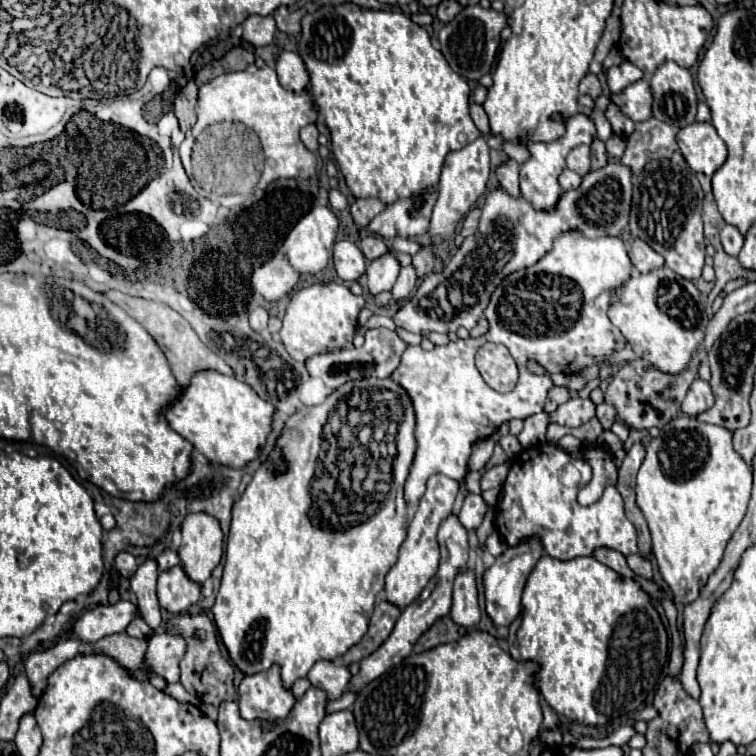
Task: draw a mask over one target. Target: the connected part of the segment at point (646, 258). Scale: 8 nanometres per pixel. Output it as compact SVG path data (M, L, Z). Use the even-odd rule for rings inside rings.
M632 238L628 242L628 256L638 272L650 272L664 264L664 258L648 242L640 238Z

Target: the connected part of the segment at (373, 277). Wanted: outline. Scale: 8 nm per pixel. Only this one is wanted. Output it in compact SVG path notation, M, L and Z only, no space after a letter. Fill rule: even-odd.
M394 252L386 254L386 258L378 258L378 262L368 262L366 274L368 274L368 288L372 294L380 294L384 290L392 290L398 272L400 272L400 262L396 260Z

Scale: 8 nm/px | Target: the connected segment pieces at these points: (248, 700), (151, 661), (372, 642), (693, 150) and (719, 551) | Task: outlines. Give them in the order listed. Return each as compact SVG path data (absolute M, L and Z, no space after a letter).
M270 666L270 670L244 676L240 686L240 714L246 720L278 720L286 718L292 710L296 698L284 688L278 666Z
M156 634L148 640L146 666L156 674L164 676L168 682L178 682L180 672L178 664L186 652L186 640L178 638L178 634Z
M382 600L380 604L376 604L374 608L374 614L370 618L370 626L368 626L368 632L364 634L362 642L354 644L344 656L342 656L342 664L344 666L350 666L352 662L360 662L362 658L370 656L392 632L396 620L398 620L398 606Z
M692 122L680 128L676 142L694 172L712 176L726 160L726 144L710 122Z
M678 414L662 426L660 434L646 446L646 458L636 476L636 504L648 522L656 564L670 586L676 604L694 602L708 576L718 568L728 540L746 514L750 488L752 470L734 450L732 432L724 426L706 424L686 414Z

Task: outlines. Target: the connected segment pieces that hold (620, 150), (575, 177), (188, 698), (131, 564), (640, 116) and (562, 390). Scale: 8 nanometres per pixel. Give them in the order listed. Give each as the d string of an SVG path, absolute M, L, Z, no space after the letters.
M613 135L605 145L608 156L622 157L626 148L626 140L617 135Z
M564 168L564 170L562 170L562 174L558 176L558 184L562 186L562 190L578 188L578 186L580 186L580 182L582 182L582 176L580 176L580 174L576 174L576 172L572 172L572 170L568 170L568 168Z
M168 684L166 686L166 690L164 690L166 694L170 694L170 696L174 696L178 702L188 702L188 704L200 704L200 700L198 698L194 698L190 692L186 692L186 688L182 686L182 684Z
M118 552L116 558L114 558L114 564L116 564L118 572L122 576L126 576L126 578L130 578L136 572L136 568L138 568L138 562L136 562L136 558L130 552Z
M642 78L630 86L626 86L622 92L612 94L610 100L622 110L624 116L628 116L632 122L644 122L652 116L652 94L648 86L648 78Z
M554 386L554 388L548 392L548 400L546 400L544 410L546 410L546 412L552 412L552 410L556 410L560 404L564 404L568 398L570 398L570 392L568 392L566 386Z

